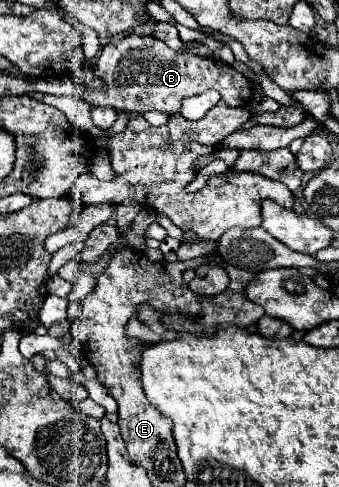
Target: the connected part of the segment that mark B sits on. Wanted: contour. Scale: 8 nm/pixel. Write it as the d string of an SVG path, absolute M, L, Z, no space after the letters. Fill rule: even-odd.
M124 36L120 42L104 46L94 76L104 82L104 88L92 88L82 84L80 78L72 78L82 86L82 92L76 94L78 100L90 106L106 106L114 110L130 110L130 112L146 112L160 110L166 114L180 112L182 100L188 96L202 94L204 90L220 92L222 100L228 106L248 106L252 98L252 84L240 76L232 66L220 64L214 58L192 56L186 52L174 52L164 42L152 36Z

